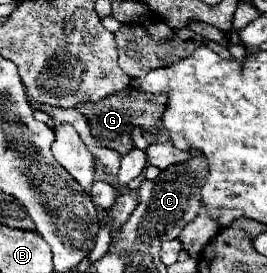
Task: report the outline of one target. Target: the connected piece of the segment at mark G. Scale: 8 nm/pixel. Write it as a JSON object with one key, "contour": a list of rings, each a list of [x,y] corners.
{"contour":[[[129,86],[117,94],[107,96],[101,102],[83,102],[75,108],[85,114],[85,118],[91,124],[91,132],[97,140],[101,140],[105,146],[109,146],[109,148],[117,150],[121,156],[125,156],[135,146],[135,142],[131,138],[131,132],[135,128],[149,132],[149,134],[159,132],[165,106],[167,106],[167,94],[149,94],[149,92],[143,92],[143,90]]]}

